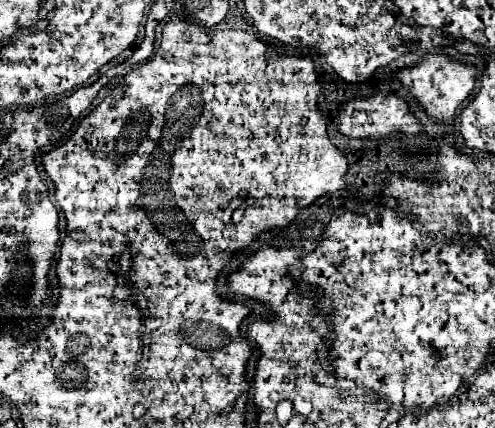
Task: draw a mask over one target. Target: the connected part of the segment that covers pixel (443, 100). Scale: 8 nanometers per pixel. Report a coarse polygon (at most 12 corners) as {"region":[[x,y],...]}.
{"region":[[427,54],[393,74],[451,130],[477,68]]}

